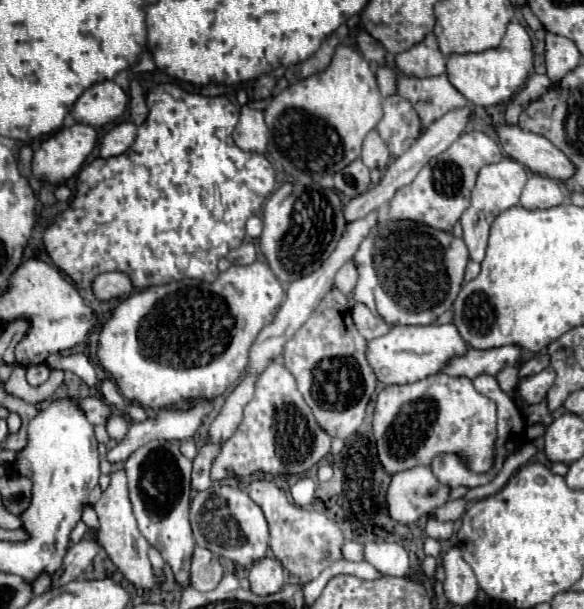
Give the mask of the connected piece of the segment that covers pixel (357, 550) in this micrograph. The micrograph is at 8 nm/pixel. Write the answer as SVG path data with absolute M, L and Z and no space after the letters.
M346 541L342 547L342 555L348 561L362 561L364 559L364 547L356 541Z

